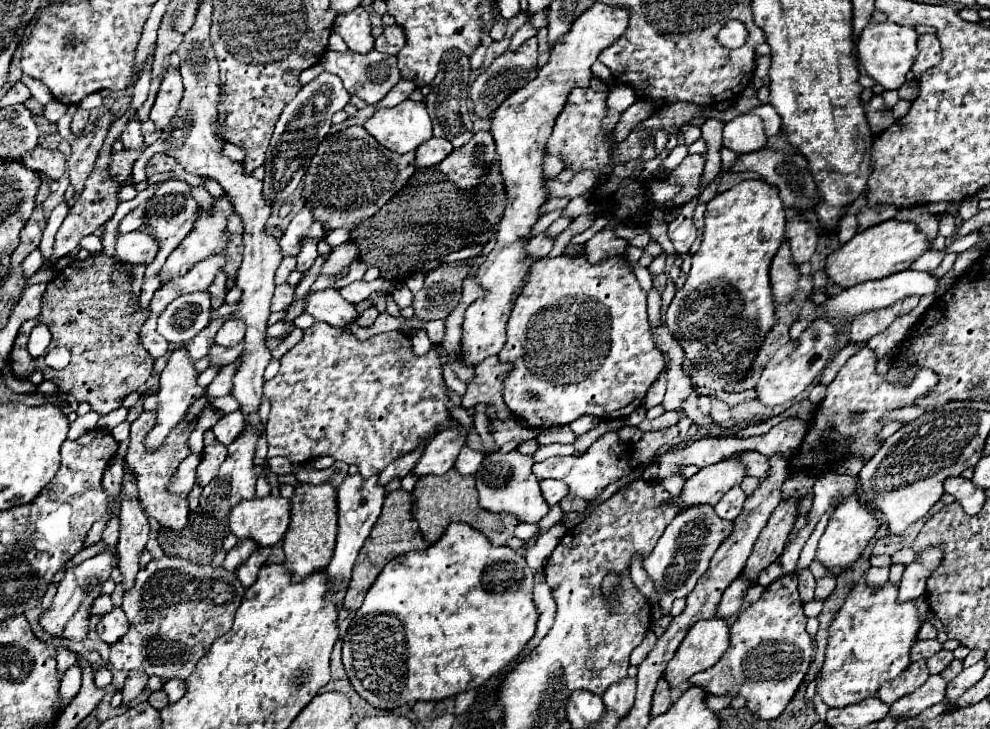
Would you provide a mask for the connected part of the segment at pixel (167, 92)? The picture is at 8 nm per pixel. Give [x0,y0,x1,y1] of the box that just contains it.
[150,66,182,130]

